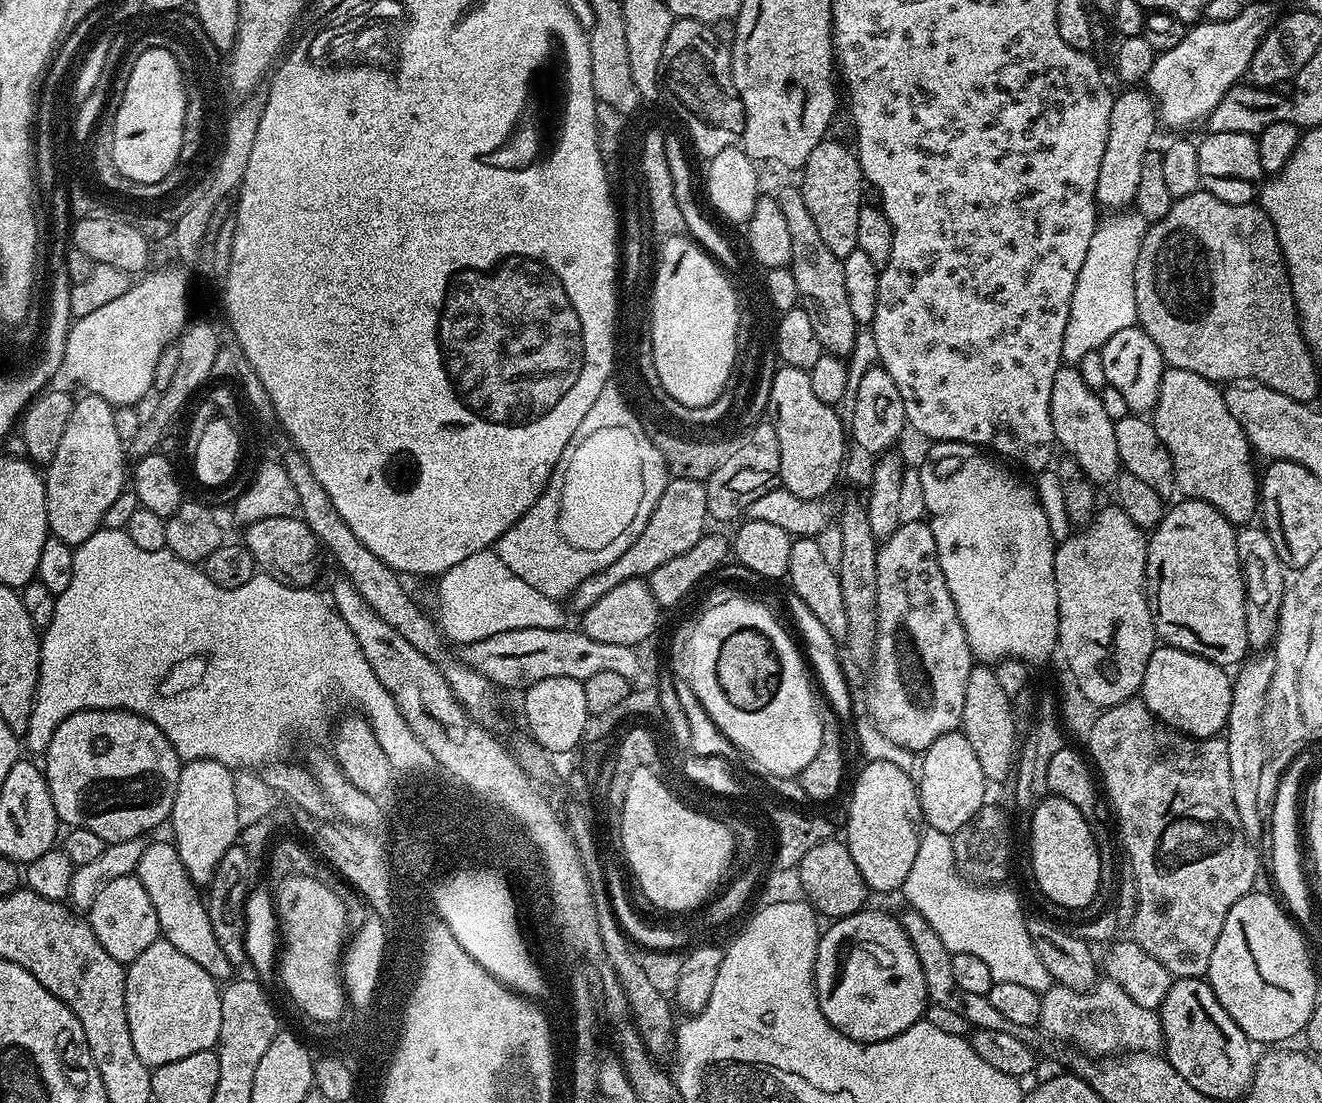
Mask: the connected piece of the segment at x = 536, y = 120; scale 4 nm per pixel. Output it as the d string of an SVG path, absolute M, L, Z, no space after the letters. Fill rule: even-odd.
M548 32L546 46L552 51L549 51L547 60L539 69L539 82L533 83L530 92L535 99L537 96L540 100L557 100L556 108L525 107L522 128L525 128L528 132L517 131L504 147L498 150L490 150L490 154L485 156L478 154L474 157L476 164L484 164L484 168L492 168L495 172L528 172L528 168L544 168L544 164L548 164L548 160L552 160L552 156L556 156L560 144L564 144L564 128L568 128L568 104L572 104L572 64L568 64L568 44L564 44L564 36L560 36L560 32Z

